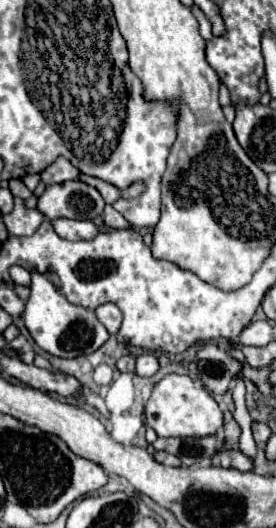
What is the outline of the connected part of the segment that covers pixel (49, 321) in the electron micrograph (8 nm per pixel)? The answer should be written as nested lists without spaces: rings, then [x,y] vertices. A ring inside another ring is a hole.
[[[32,273],[30,297],[26,301],[26,309],[22,317],[26,329],[30,331],[38,347],[50,355],[64,357],[64,359],[90,355],[92,351],[100,349],[104,341],[110,337],[106,327],[96,319],[96,313],[92,309],[68,303],[68,299],[64,299],[64,295],[40,273]]]

